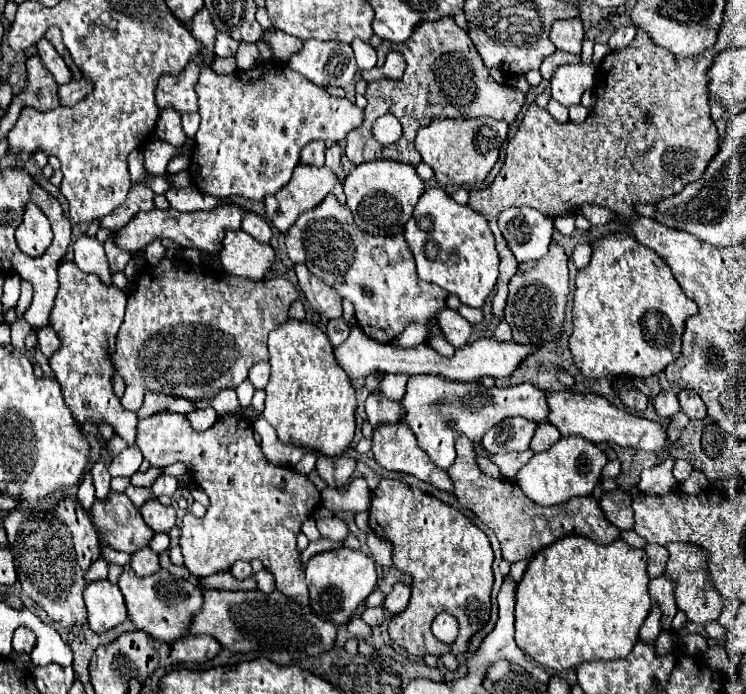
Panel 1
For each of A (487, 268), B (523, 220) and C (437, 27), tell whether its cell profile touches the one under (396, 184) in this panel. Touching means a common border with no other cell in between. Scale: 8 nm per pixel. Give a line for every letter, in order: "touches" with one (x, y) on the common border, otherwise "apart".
A: touches (413, 211)
B: apart
C: touches (387, 159)

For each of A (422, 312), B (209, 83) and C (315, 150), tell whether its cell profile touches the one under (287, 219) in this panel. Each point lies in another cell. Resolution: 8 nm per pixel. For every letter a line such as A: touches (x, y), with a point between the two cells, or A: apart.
A: touches (315, 207)
B: touches (284, 185)
C: touches (312, 164)

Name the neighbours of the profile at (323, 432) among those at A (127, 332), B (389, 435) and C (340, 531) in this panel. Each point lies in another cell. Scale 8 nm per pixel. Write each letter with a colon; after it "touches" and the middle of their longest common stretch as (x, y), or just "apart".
A: touches (269, 334)
B: apart
C: apart

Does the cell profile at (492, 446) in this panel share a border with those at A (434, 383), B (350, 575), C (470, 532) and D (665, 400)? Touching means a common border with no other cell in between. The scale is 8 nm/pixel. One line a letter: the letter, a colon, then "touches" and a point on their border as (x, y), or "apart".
A: touches (504, 419)
B: apart
C: apart
D: apart

